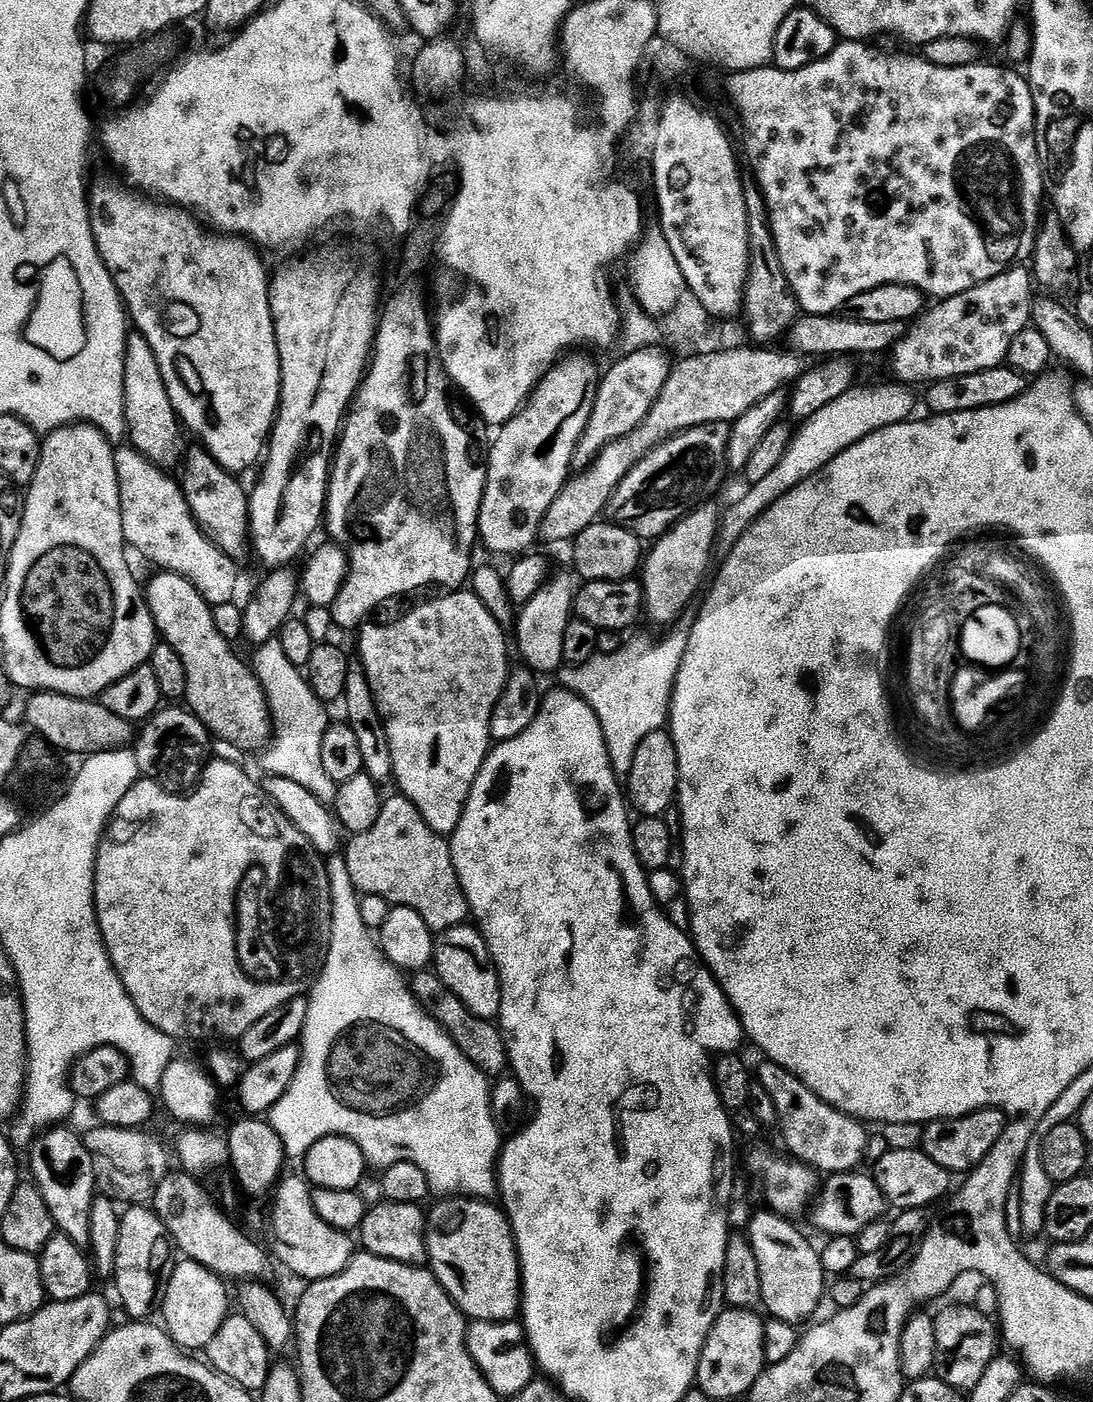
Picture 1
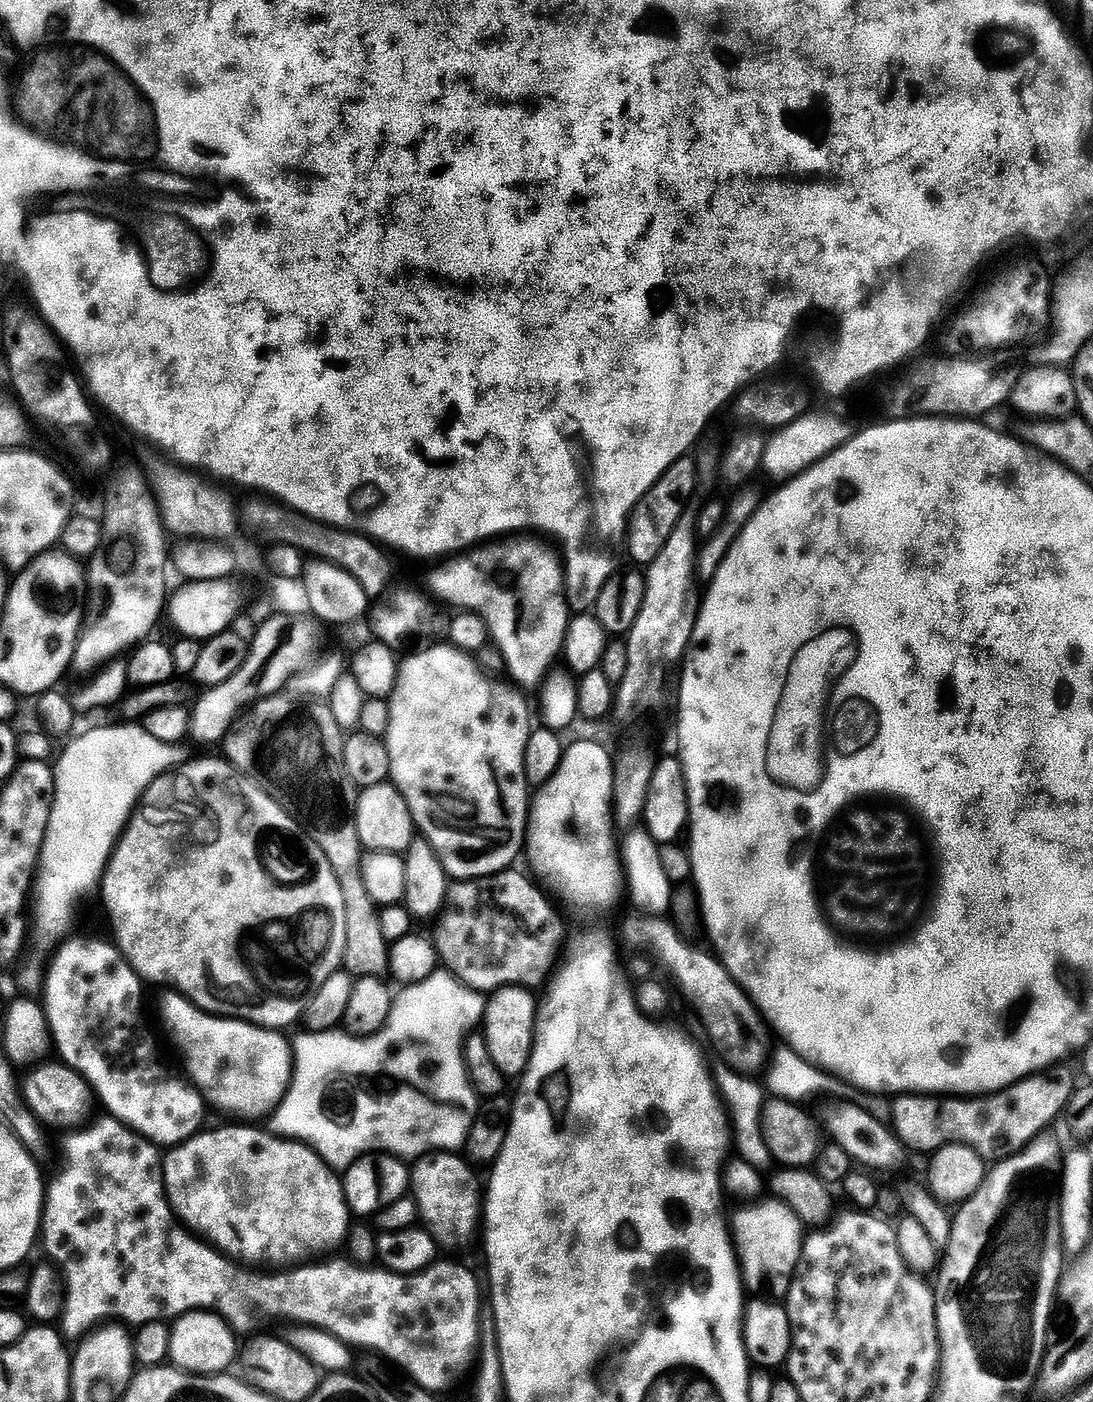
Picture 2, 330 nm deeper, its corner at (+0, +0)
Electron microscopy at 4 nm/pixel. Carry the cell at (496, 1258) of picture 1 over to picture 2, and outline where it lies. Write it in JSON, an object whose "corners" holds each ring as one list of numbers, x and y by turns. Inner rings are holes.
{"corners":[[434,1152,421,1156,410,1168,410,1195,416,1201,423,1227,444,1248,464,1248,472,1239,477,1239,482,1228,482,1184,476,1181,473,1167,463,1155,456,1152]]}

